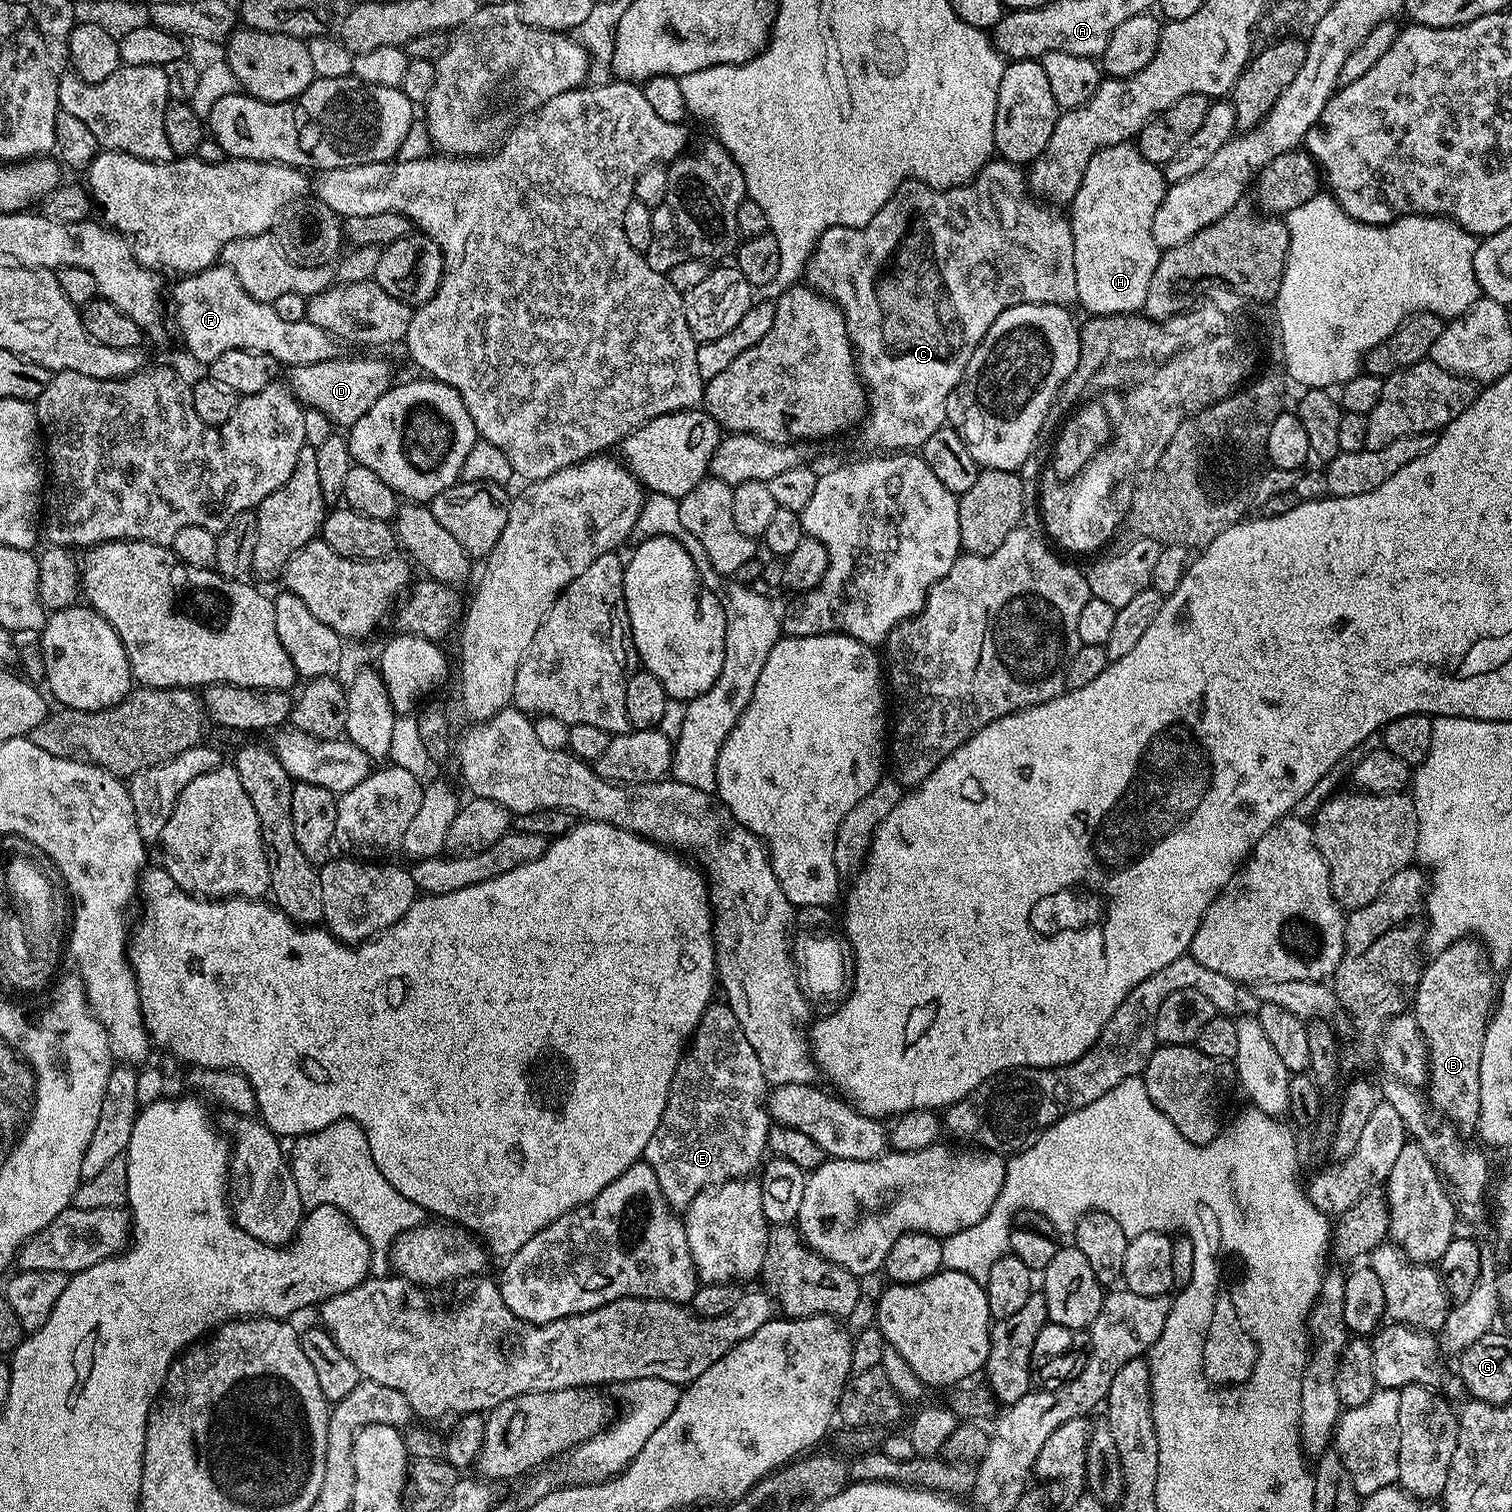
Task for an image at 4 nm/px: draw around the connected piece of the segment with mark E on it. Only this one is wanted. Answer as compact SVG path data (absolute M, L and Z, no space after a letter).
M713 1002L704 1012L696 1033L692 1035L690 1047L680 1057L674 1070L666 1110L662 1110L654 1138L646 1142L643 1163L654 1170L658 1186L669 1206L683 1210L690 1202L694 1202L699 1192L707 1192L709 1188L723 1184L725 1180L751 1177L755 1173L752 1171L761 1167L768 1152L769 1127L762 1062L758 1062L758 1054L754 1054L754 1046L750 1046L734 1010L726 1002Z

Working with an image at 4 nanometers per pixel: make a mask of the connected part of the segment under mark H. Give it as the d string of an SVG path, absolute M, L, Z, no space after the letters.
M1135 143L1115 144L1109 148L1098 150L1094 158L1090 158L1090 166L1086 166L1086 174L1082 174L1082 186L1078 186L1078 194L1074 194L1070 205L1070 223L1074 234L1074 278L1078 278L1078 304L1084 307L1086 313L1097 316L1110 316L1116 313L1139 313L1146 302L1146 290L1150 286L1150 277L1154 274L1154 266L1158 266L1162 249L1156 245L1152 233L1152 219L1162 206L1162 198L1166 191L1164 174L1161 165L1142 158L1139 148Z

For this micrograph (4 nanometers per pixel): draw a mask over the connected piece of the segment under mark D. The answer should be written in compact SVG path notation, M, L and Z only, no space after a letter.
M356 356L353 360L323 360L313 364L294 364L287 369L286 383L290 391L300 401L305 409L313 408L326 418L330 418L333 425L351 426L386 394L394 383L392 368L384 360L375 360L372 356Z

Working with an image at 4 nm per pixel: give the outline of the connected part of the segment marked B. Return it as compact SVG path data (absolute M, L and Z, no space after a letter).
M1476 938L1455 940L1431 959L1429 964L1427 961L1423 965L1416 997L1410 1001L1411 1015L1415 1016L1424 1045L1428 1048L1427 1100L1461 1133L1472 1134L1476 1131L1480 1109L1478 1070L1482 1066L1482 1038L1488 1029L1488 1017L1494 1007L1494 969L1487 948Z

